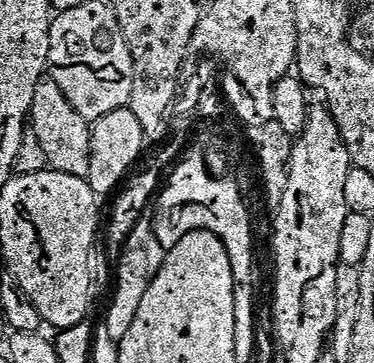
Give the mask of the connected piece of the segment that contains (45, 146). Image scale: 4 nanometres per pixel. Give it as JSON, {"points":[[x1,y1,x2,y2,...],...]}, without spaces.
{"points":[[47,75,41,77,41,81,37,80,32,87,30,133,32,129,41,151,44,152,45,159,52,164,49,166,55,172,87,178,90,171,89,122,85,121,82,114,68,102,66,95,58,87,58,83,54,83]]}

